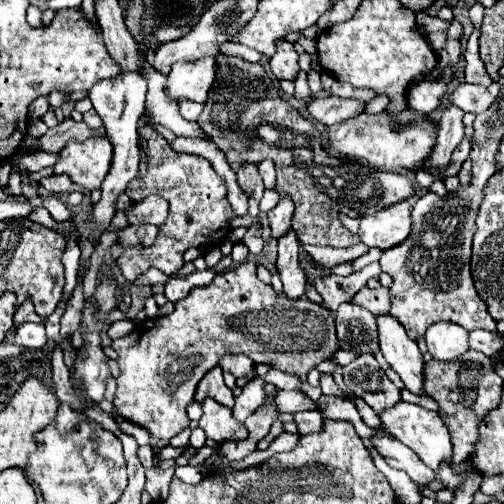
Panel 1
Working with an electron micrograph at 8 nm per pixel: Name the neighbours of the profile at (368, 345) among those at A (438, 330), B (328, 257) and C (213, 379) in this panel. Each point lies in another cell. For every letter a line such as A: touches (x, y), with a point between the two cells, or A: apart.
A: apart
B: apart
C: apart

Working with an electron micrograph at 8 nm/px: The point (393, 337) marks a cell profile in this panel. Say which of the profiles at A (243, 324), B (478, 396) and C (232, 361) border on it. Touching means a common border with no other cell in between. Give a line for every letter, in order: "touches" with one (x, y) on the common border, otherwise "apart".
A: apart
B: touches (422, 379)
C: apart

